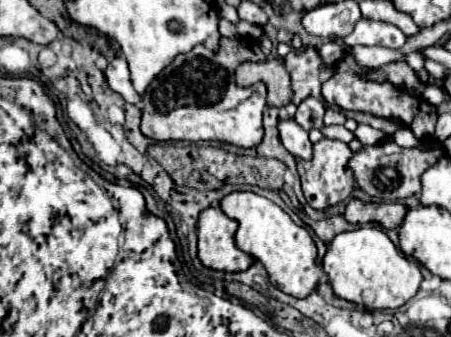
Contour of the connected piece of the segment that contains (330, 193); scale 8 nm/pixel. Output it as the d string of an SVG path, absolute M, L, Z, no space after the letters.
M323 138L317 144L313 144L313 158L311 160L297 160L297 172L301 176L303 194L305 194L311 208L325 212L327 208L331 208L351 196L357 182L353 178L349 158L353 158L353 152L345 142Z

